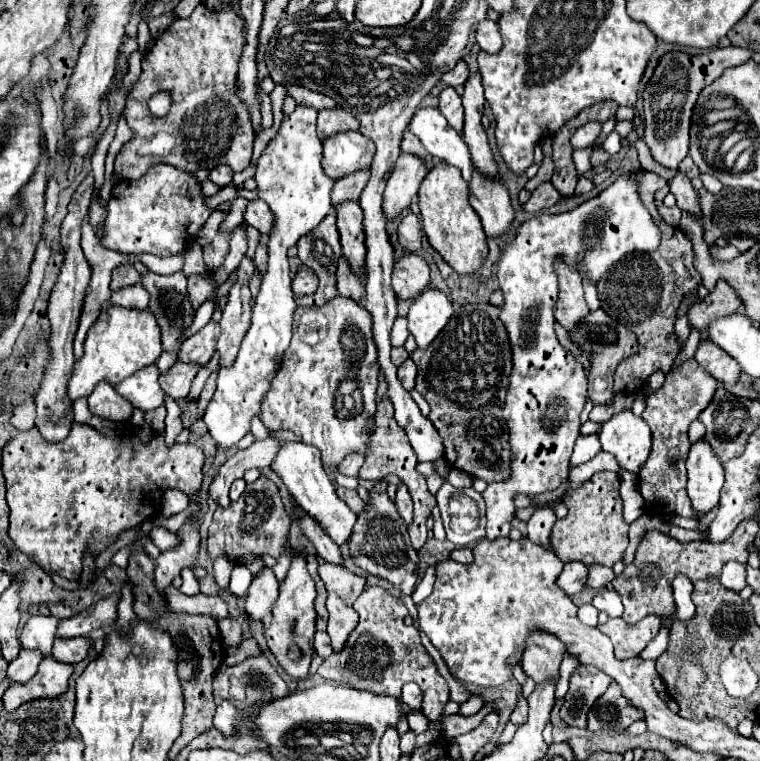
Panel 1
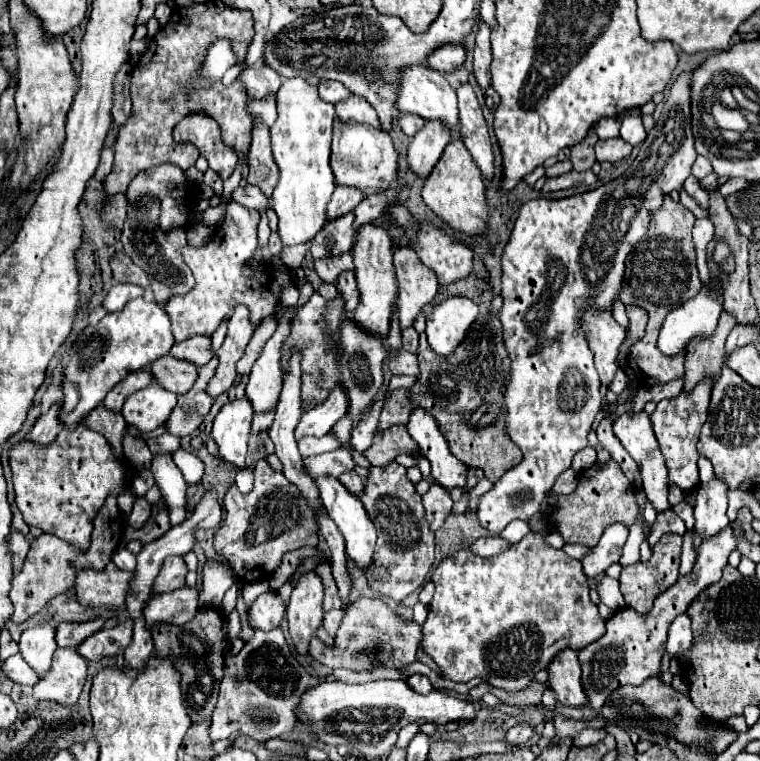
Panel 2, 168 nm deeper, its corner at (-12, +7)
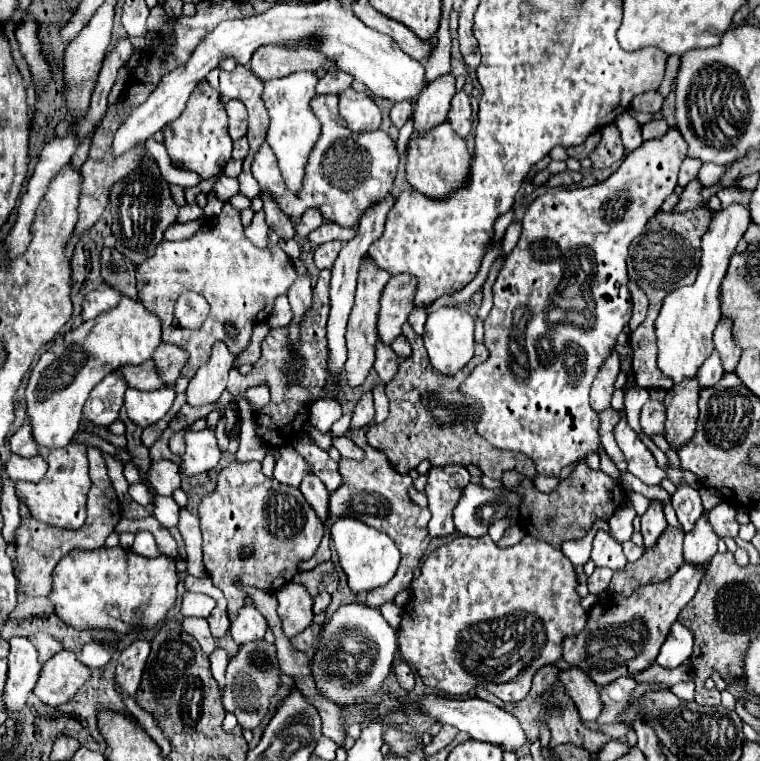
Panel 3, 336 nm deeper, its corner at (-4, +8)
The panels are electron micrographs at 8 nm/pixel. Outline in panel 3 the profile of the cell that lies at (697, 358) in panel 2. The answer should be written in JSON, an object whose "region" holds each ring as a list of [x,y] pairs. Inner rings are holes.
{"region":[[[697,378],[683,380],[673,386],[665,396],[665,440],[671,450],[679,450],[689,444],[695,432],[697,422],[697,400],[699,400],[699,384]]]}

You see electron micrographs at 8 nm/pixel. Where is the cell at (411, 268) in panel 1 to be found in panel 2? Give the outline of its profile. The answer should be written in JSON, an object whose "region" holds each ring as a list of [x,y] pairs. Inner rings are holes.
{"region":[[[407,245],[395,249],[393,265],[399,283],[399,323],[405,329],[413,325],[421,309],[433,301],[437,293],[437,277],[431,269],[425,269],[425,265],[421,265],[417,253],[413,253],[413,249],[409,249]]]}

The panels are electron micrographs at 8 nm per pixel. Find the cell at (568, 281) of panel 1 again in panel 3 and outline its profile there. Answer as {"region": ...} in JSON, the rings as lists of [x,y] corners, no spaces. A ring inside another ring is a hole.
{"region":[[[617,352],[611,354],[611,358],[607,358],[607,362],[601,366],[601,372],[597,374],[593,388],[591,388],[591,408],[595,412],[603,412],[607,408],[611,408],[611,396],[615,390],[615,380],[619,374],[619,356]]]}

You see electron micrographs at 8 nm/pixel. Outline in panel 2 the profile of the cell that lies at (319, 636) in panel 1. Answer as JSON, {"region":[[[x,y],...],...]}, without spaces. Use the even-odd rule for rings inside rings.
{"region":[[[333,609],[333,611],[327,611],[325,613],[325,619],[323,619],[323,627],[327,629],[327,633],[331,637],[335,637],[339,625],[341,625],[341,619],[343,619],[343,611],[341,609]]]}

